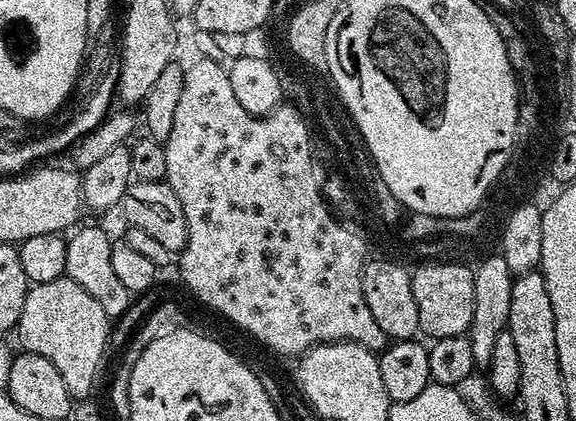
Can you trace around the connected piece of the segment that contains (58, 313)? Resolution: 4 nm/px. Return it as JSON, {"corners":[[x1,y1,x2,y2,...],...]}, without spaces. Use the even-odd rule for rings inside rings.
{"corners":[[68,279,53,280,43,284,35,284,24,298,24,310,20,314,20,322,16,329,21,347,32,354,40,354,40,358,48,358,52,366,64,378,64,386,68,386,71,401,86,402,91,399,90,391,98,380,98,371,102,368,102,359,106,356,106,339,110,336,111,317,100,310,100,306,85,291,76,286,76,282]]}

